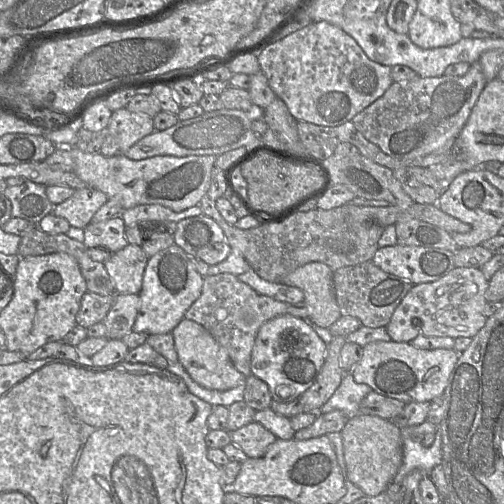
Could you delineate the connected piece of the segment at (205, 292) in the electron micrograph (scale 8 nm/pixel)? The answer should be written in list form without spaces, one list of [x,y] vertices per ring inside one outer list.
[[[230,273],[204,277],[200,297],[185,313],[184,319],[202,325],[226,349],[236,369],[245,377],[251,373],[251,354],[256,335],[267,321],[284,315],[309,320],[306,304],[292,305],[261,295]]]

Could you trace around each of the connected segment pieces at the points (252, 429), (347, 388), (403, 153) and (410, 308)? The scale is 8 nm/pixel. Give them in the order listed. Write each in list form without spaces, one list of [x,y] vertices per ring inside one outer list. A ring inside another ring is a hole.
[[[254,421],[230,432],[230,435],[232,443],[250,458],[262,457],[277,439],[273,433]]]
[[[345,373],[339,387],[318,413],[325,414],[339,410],[351,419],[360,415],[360,403],[371,391],[371,387],[357,383],[351,374]]]
[[[479,61],[470,64],[469,70],[463,76],[444,74],[438,77],[394,81],[380,98],[356,114],[351,122],[368,141],[395,158],[415,159],[437,151],[448,151],[459,137],[486,82]]]
[[[455,267],[447,275],[437,281],[415,284],[394,311],[386,330],[395,342],[410,343],[418,336],[427,337],[474,337],[486,324],[484,308],[487,303],[486,291],[488,281],[479,268]]]

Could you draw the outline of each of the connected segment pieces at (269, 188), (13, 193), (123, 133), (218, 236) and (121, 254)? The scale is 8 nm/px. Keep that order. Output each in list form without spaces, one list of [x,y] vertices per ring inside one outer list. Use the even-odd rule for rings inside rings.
[[[259,152],[240,168],[246,188],[246,200],[252,207],[273,215],[284,215],[306,198],[321,192],[326,181],[312,165],[298,165],[281,160],[267,152]]]
[[[24,181],[18,186],[8,186],[3,194],[12,206],[12,217],[21,218],[33,225],[52,213],[53,205],[45,193],[45,186]]]
[[[126,108],[112,112],[107,128],[119,146],[120,155],[124,155],[136,142],[155,131],[152,117]]]
[[[204,214],[177,222],[173,240],[187,255],[210,266],[224,261],[231,252],[223,230]]]
[[[128,244],[103,263],[117,294],[139,295],[148,259],[141,247]]]

